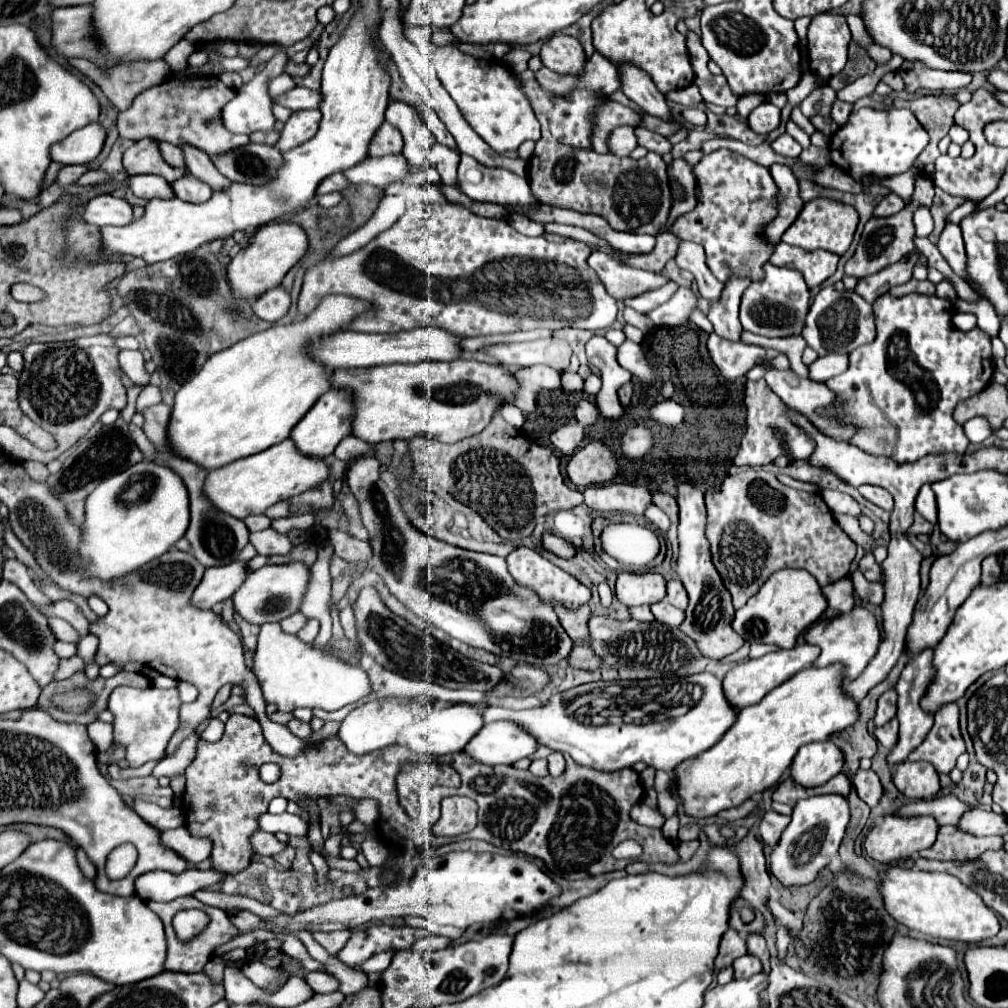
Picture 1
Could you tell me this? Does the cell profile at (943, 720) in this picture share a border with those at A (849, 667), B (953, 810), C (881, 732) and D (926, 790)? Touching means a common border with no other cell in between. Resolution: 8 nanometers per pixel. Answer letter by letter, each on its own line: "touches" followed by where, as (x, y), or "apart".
A: apart
B: apart
C: apart
D: touches (926, 762)

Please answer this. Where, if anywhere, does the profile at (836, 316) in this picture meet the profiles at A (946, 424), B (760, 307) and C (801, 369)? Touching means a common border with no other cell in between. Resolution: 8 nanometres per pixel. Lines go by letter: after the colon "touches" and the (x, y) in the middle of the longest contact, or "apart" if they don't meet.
A: touches (874, 330)
B: touches (805, 317)
C: touches (804, 339)

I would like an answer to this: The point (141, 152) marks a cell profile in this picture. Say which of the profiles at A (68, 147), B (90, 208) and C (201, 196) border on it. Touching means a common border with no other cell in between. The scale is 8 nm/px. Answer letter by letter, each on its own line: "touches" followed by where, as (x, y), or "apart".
A: apart
B: apart
C: touches (179, 178)

